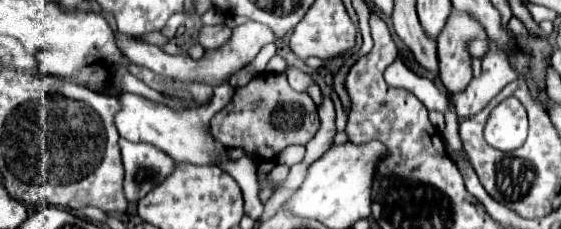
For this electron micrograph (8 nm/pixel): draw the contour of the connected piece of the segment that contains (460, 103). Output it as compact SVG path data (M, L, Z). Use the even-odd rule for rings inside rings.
M491 44L491 52L483 58L481 76L473 78L465 92L453 94L453 100L457 106L457 116L471 118L477 112L481 112L481 108L485 108L491 102L491 98L501 88L505 88L505 82L513 82L517 78L517 74L513 74L513 72L515 70L511 68L507 56L497 46Z

